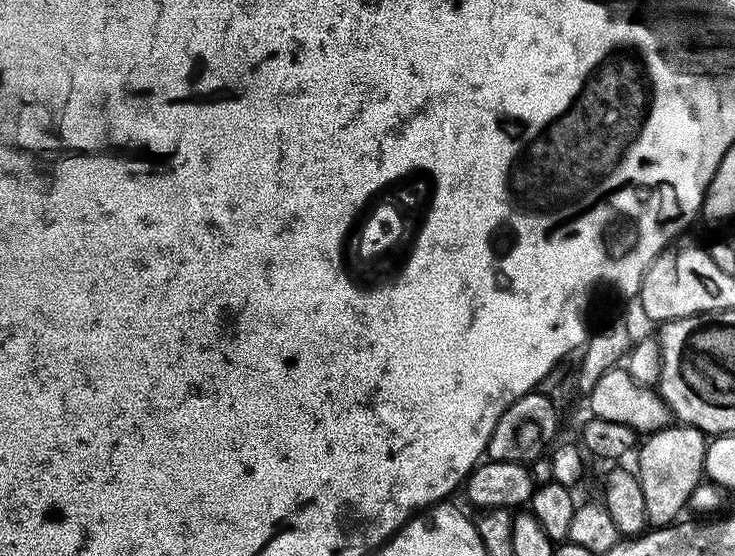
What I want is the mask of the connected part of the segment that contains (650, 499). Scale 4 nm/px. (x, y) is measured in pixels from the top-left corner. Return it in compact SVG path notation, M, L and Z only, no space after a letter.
M669 426L643 437L634 468L646 498L649 525L667 526L681 519L680 511L689 507L694 490L702 483L707 449L708 440L699 428Z

